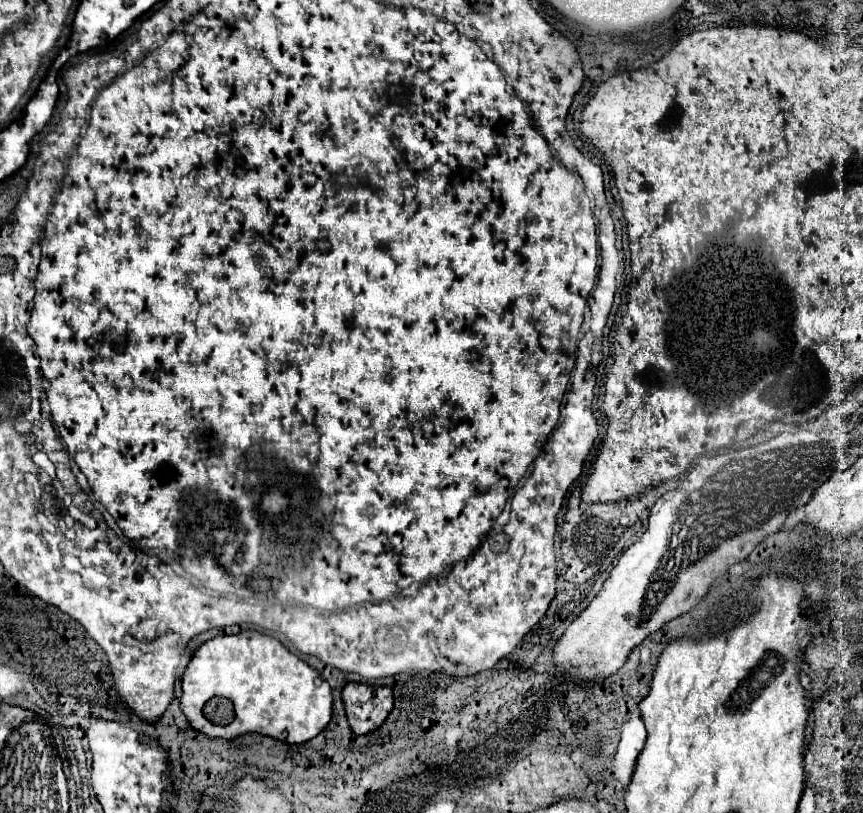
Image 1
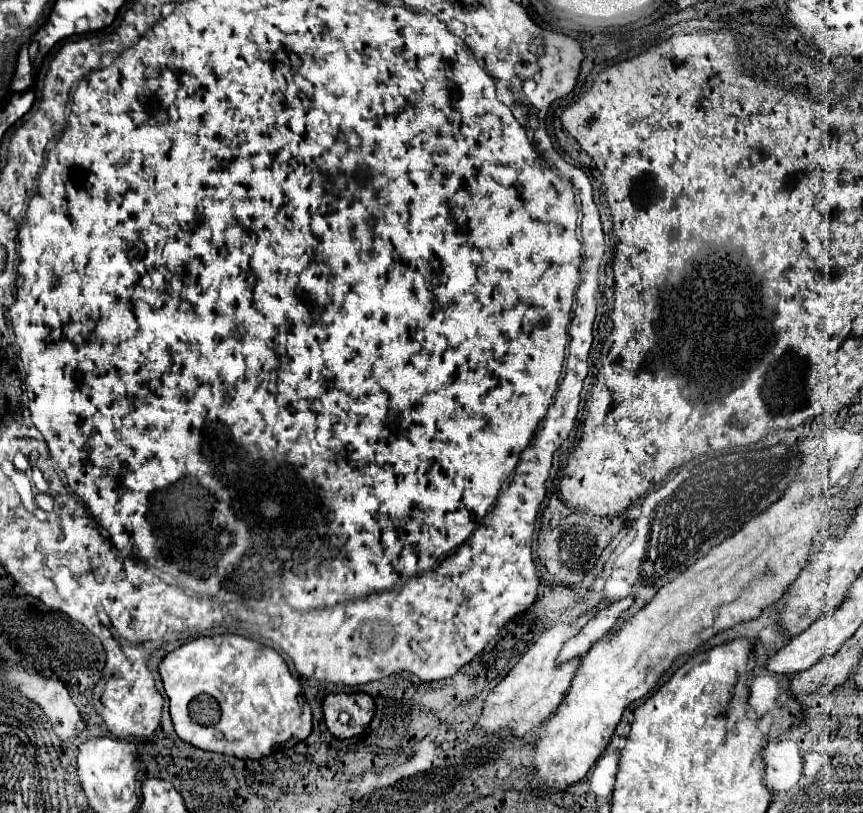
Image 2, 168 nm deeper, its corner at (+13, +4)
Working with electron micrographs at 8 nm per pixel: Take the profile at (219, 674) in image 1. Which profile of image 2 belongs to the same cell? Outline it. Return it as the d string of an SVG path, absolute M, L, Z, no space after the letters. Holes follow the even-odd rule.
M234 634L206 636L170 652L162 660L158 672L170 702L170 716L176 734L180 740L200 750L228 754L240 760L260 760L274 750L296 746L312 732L312 710L302 696L302 686L288 672L282 656L270 646Z

